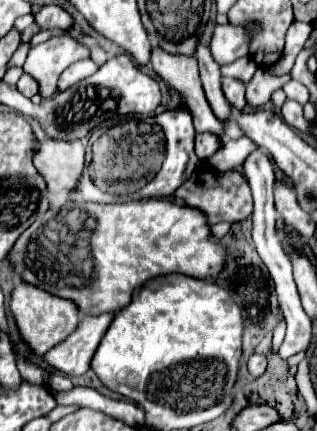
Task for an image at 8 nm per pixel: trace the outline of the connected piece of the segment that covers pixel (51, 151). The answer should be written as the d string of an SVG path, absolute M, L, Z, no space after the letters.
M46 139L36 143L32 161L44 177L48 191L72 191L84 165L84 145L80 141L66 143L64 139Z

